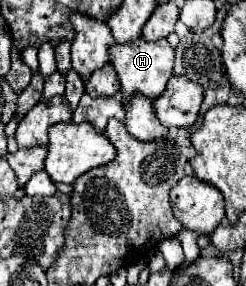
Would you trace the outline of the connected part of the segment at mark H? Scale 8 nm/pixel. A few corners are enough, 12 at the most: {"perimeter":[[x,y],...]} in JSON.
{"perimeter":[[166,39],[114,43],[110,61],[124,99],[156,99],[172,77]]}

